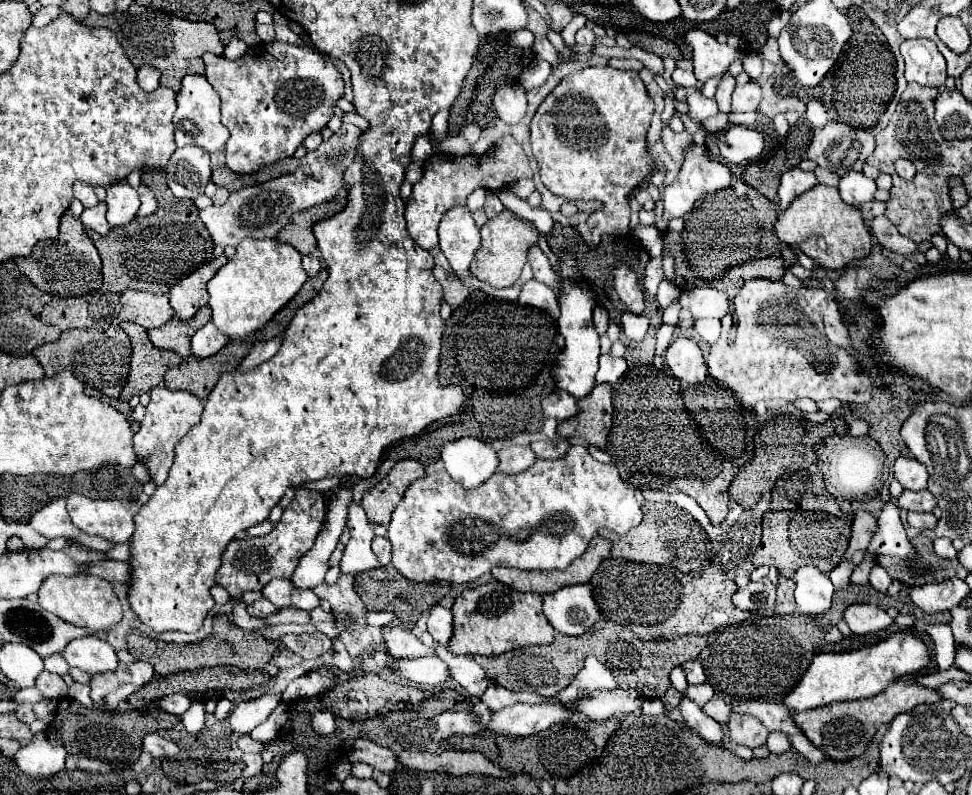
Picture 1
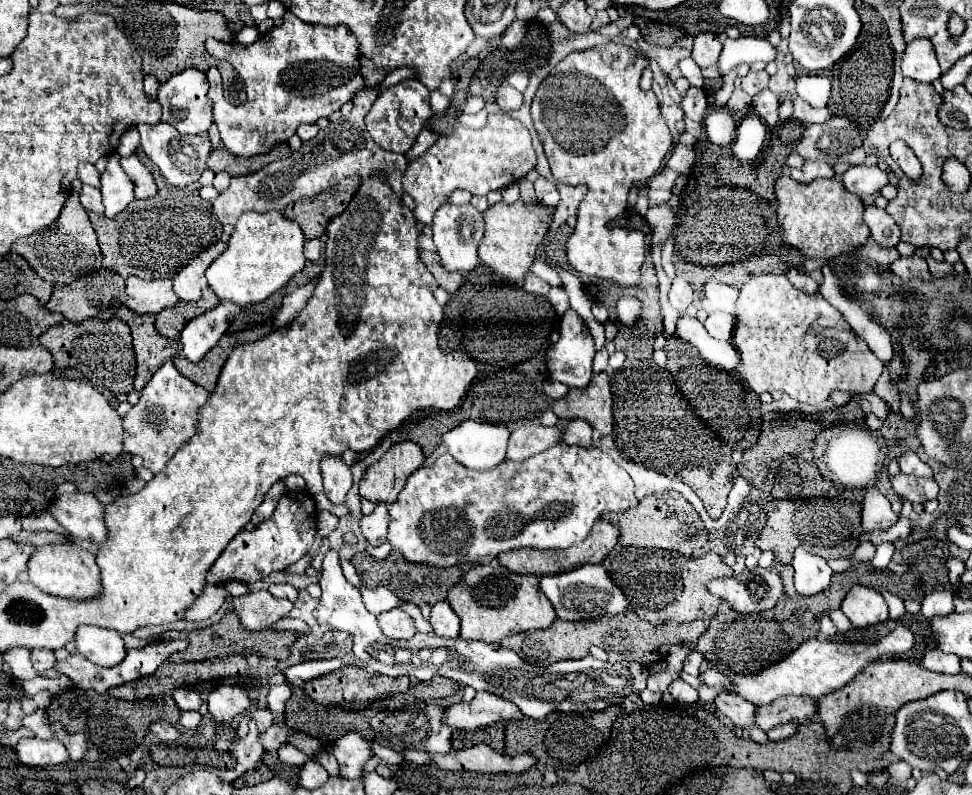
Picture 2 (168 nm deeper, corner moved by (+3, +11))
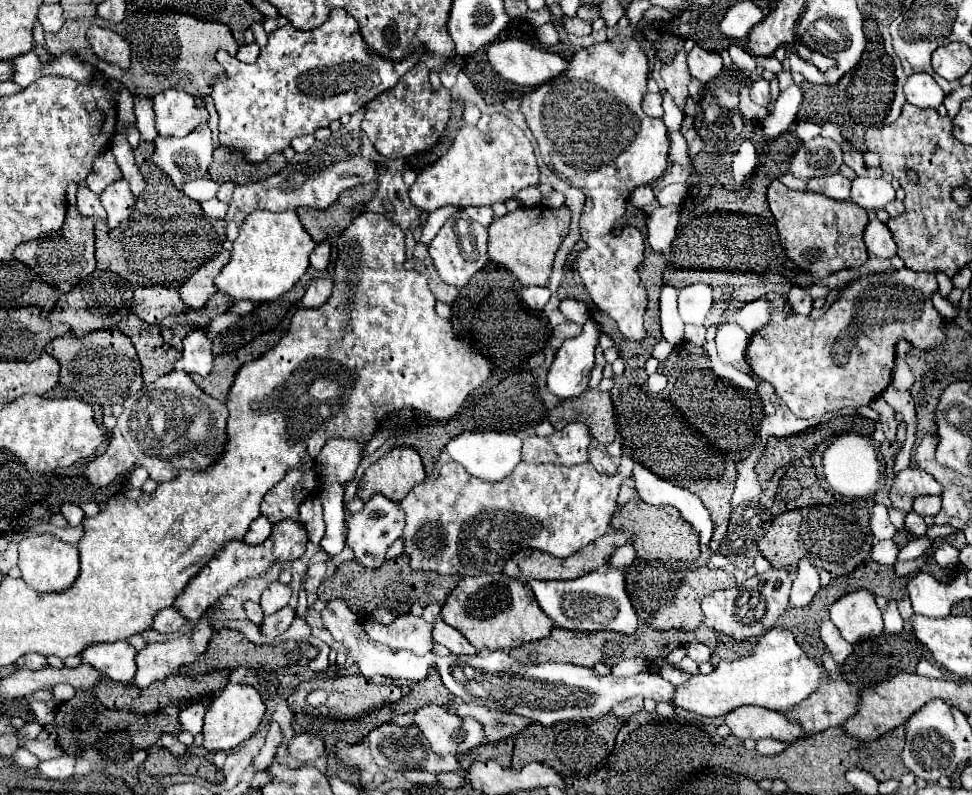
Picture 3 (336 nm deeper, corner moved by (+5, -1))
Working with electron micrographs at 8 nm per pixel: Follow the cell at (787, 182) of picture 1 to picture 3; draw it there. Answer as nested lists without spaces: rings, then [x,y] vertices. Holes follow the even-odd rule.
[[[842,174],[822,176],[808,180],[808,192],[820,192],[832,200],[850,200],[850,178],[844,178]]]

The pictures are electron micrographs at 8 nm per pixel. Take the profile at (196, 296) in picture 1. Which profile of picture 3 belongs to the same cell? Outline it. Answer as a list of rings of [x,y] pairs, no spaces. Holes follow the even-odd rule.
[[[222,250],[216,258],[202,264],[196,270],[196,274],[192,274],[188,278],[188,282],[184,282],[184,286],[180,286],[182,300],[188,308],[200,310],[208,302],[208,298],[218,292],[216,284],[214,284],[214,278],[220,274],[220,270],[226,266],[228,260],[230,260],[230,252]]]

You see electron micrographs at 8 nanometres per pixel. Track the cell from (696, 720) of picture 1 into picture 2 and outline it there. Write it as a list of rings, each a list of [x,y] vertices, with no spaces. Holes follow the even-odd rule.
[[[684,680],[672,682],[669,686],[669,692],[680,704],[698,704],[700,702],[696,688],[692,688],[690,684],[686,684]]]

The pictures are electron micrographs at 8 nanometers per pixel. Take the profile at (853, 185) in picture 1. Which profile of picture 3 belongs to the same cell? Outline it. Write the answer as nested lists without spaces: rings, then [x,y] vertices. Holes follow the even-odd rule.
[[[856,178],[852,182],[852,202],[866,210],[880,210],[894,200],[894,188],[882,178]]]

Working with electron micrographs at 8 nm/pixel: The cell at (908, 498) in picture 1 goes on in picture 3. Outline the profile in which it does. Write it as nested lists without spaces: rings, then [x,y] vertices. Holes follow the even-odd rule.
[[[918,496],[914,500],[914,510],[920,514],[920,516],[936,516],[940,512],[940,496]]]

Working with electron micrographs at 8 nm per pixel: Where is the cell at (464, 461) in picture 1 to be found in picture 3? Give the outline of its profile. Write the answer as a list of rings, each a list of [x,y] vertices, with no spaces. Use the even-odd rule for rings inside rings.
[[[462,432],[446,446],[452,460],[460,462],[472,476],[486,482],[500,482],[514,472],[520,462],[522,440],[510,432]]]

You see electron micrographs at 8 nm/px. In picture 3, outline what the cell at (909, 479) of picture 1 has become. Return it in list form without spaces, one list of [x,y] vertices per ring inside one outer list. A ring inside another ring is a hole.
[[[920,468],[900,470],[890,488],[892,506],[906,513],[912,510],[912,502],[922,494],[942,494],[942,486]]]

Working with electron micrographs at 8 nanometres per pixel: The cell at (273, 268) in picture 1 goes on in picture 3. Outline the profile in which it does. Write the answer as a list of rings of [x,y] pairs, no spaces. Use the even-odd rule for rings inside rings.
[[[296,210],[286,212],[252,212],[240,226],[240,234],[234,240],[230,262],[216,276],[220,292],[230,294],[234,300],[270,302],[288,292],[308,268],[308,256],[316,242],[304,230]]]

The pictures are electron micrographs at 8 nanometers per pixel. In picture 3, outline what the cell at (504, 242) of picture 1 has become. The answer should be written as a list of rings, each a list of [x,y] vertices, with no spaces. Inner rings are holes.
[[[520,206],[514,212],[508,212],[502,218],[494,218],[494,222],[488,226],[488,256],[496,264],[508,268],[522,286],[546,286],[554,256],[568,234],[570,228],[570,210],[566,206],[560,208],[548,208],[548,206],[534,206],[526,208]]]

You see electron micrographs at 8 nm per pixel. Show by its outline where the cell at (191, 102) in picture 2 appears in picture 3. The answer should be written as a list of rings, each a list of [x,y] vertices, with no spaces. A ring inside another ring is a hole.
[[[164,90],[162,94],[156,94],[152,102],[156,112],[156,130],[160,136],[182,138],[208,120],[204,102],[196,102],[194,96],[180,90]]]

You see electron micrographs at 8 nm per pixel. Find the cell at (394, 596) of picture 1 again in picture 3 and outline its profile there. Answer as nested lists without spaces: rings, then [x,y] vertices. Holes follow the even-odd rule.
[[[400,554],[394,560],[386,560],[380,568],[368,570],[356,560],[342,562],[336,572],[322,582],[318,588],[318,598],[324,602],[330,602],[334,598],[342,598],[348,608],[358,614],[360,618],[368,618],[376,606],[382,606],[394,614],[406,614],[410,612],[412,604],[422,604],[428,606],[430,602],[444,604],[450,590],[460,582],[460,576],[440,576],[434,572],[416,572],[408,564],[408,556]]]

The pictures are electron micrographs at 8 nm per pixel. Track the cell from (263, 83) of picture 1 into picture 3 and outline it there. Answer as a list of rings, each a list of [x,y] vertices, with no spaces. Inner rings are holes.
[[[342,8],[330,10],[328,20],[322,26],[306,32],[294,28],[292,24],[276,28],[254,64],[244,64],[220,50],[216,60],[224,66],[224,76],[216,80],[210,94],[220,114],[220,144],[240,150],[250,162],[264,162],[270,154],[288,148],[292,138],[314,134],[318,128],[328,126],[342,114],[354,114],[380,92],[396,86],[396,82],[418,62],[420,56],[422,54],[414,54],[412,58],[398,62],[388,58],[382,60],[374,50],[368,50],[364,38],[360,38],[358,22]]]

